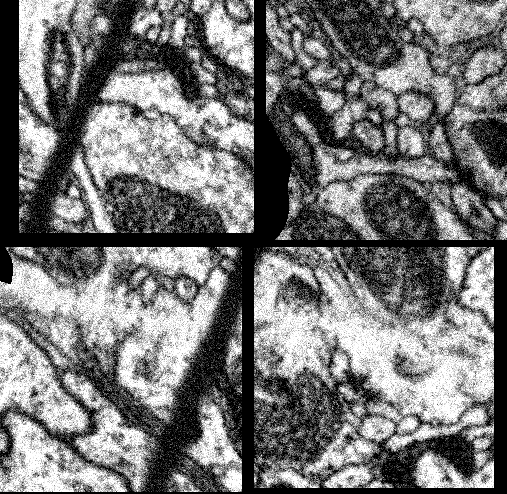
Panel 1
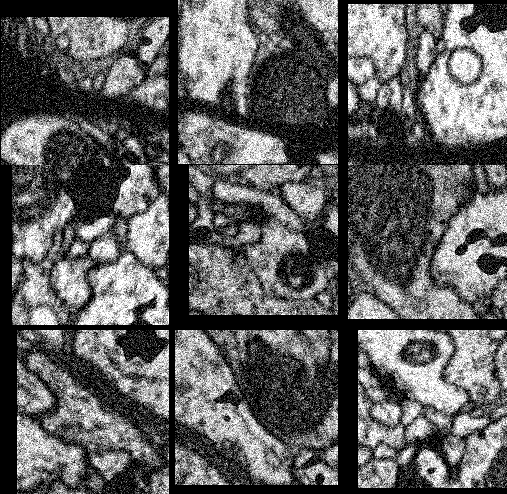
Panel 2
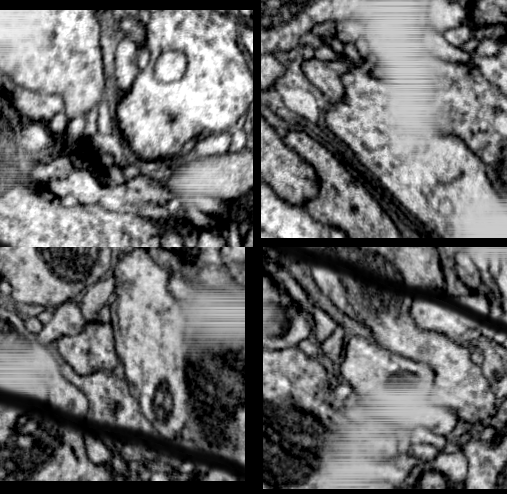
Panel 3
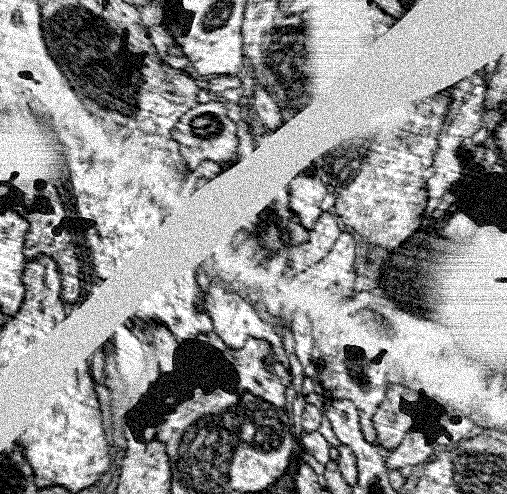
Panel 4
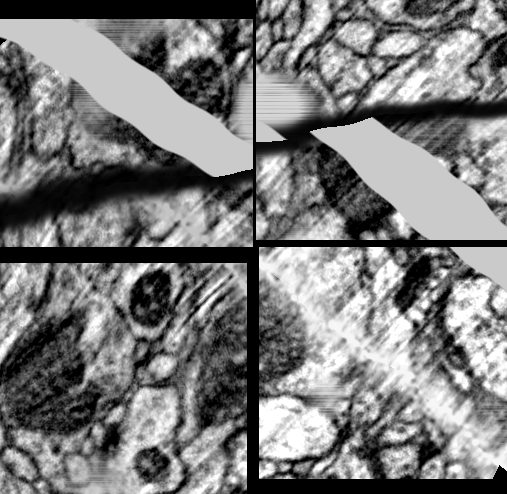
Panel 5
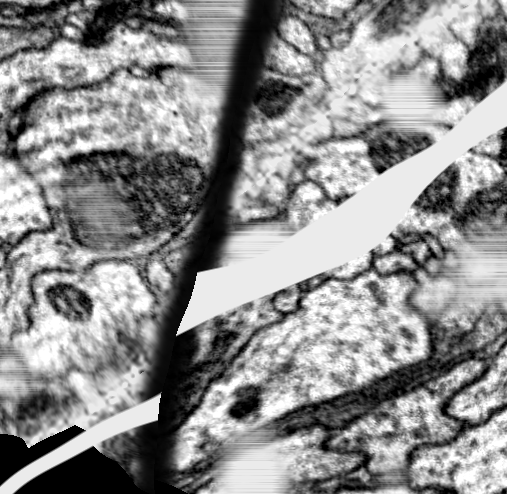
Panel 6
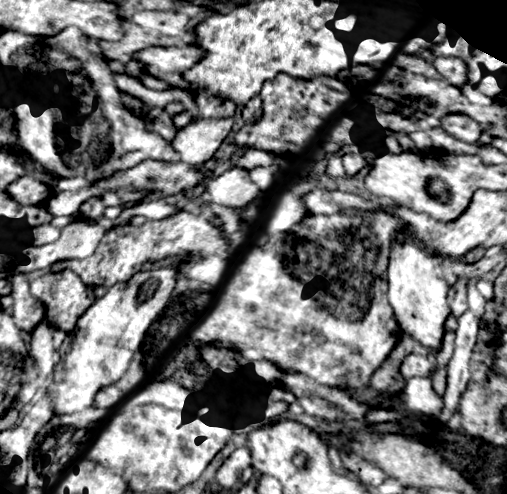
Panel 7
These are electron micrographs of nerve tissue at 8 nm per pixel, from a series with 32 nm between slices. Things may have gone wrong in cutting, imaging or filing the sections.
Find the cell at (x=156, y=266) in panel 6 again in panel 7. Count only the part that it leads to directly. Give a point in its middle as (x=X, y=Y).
(x=352, y=162)

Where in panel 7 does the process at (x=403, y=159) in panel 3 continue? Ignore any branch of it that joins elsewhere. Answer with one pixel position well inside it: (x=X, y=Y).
(x=238, y=53)

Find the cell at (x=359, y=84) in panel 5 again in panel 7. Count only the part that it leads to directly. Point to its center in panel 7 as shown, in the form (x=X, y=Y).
(x=67, y=297)

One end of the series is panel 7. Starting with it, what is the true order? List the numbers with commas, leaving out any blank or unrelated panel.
7, 3, 4, 2, 5, 6, 1

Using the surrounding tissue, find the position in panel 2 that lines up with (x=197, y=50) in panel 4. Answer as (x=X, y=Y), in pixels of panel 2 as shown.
(x=375, y=348)

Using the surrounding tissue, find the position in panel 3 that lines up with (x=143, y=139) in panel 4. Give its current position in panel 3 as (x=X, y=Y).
(x=484, y=119)

